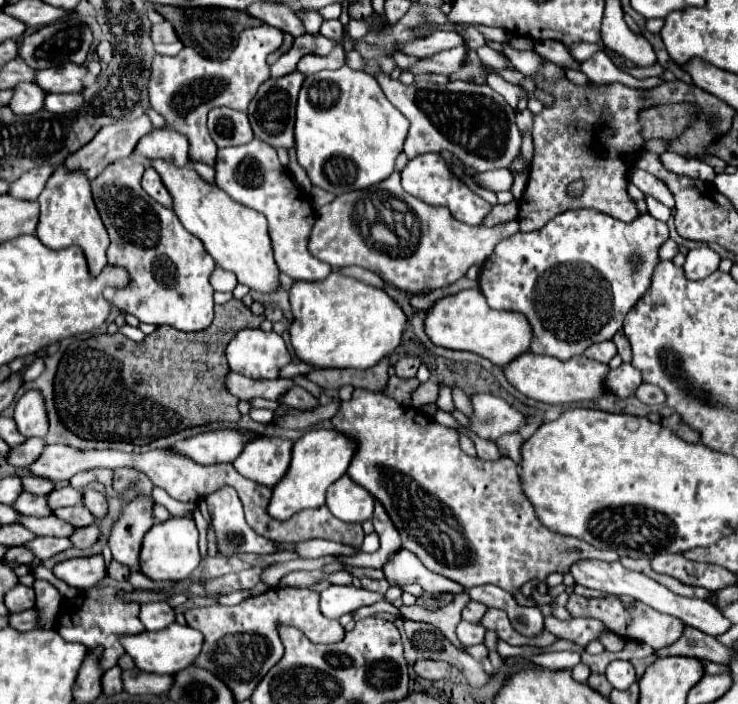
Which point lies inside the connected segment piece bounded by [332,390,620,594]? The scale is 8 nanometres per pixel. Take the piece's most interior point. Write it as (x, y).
(469, 520)

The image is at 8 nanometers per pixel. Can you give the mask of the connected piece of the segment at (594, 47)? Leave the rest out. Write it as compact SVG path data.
M580 43L573 44L570 47L569 53L578 62L582 62L586 59L591 58L596 52L601 49L597 44Z

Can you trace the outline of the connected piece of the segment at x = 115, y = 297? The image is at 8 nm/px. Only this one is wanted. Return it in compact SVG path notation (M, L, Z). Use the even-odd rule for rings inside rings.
M136 158L112 162L92 180L92 194L102 222L110 234L108 262L126 268L132 284L124 290L106 288L104 296L112 306L134 314L140 322L168 324L184 332L196 332L210 326L214 316L214 289L210 286L214 258L206 252L200 238L190 234L178 216L152 200L140 186L144 164Z

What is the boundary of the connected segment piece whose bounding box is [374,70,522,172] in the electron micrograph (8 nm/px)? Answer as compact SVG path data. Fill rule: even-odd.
M382 70L374 74L388 100L410 120L410 132L404 144L408 158L424 152L452 152L474 172L508 168L520 154L522 134L516 126L516 110L490 86L454 80L448 84L414 82L410 86L390 78Z

